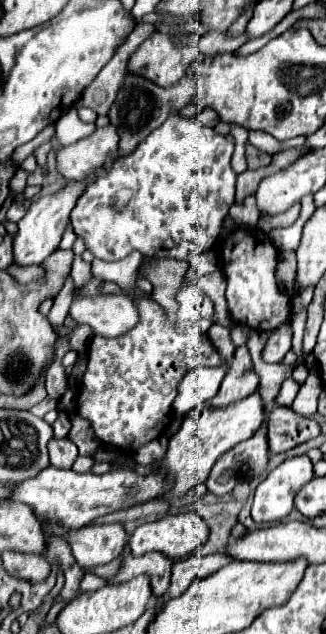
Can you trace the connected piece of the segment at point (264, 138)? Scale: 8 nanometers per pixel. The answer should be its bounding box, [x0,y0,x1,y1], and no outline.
[248,130,307,156]

